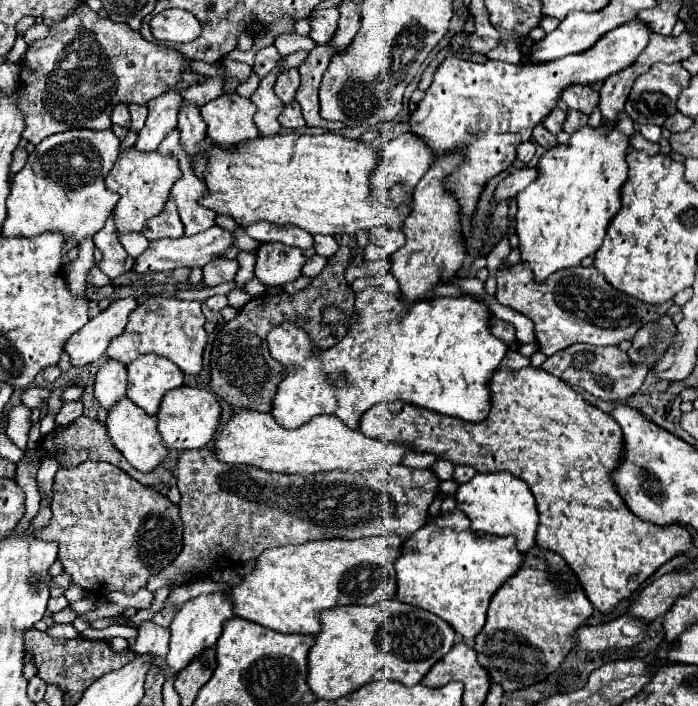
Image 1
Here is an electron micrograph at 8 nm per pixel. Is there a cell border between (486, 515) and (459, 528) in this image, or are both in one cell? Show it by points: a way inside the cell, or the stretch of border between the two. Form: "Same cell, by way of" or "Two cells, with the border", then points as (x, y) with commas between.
Two cells, with the border (456, 509), (462, 511), (469, 518), (473, 531), (477, 531), (477, 533), (515, 536), (517, 549), (524, 555)

